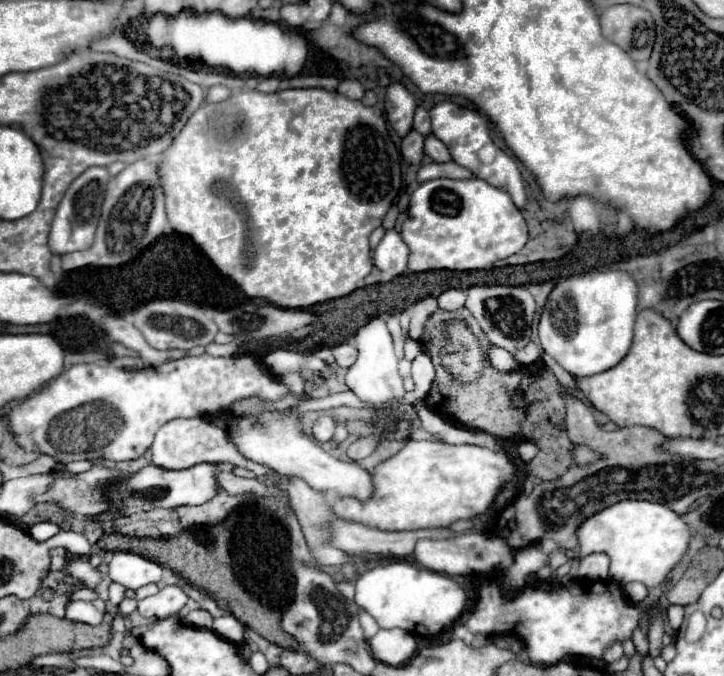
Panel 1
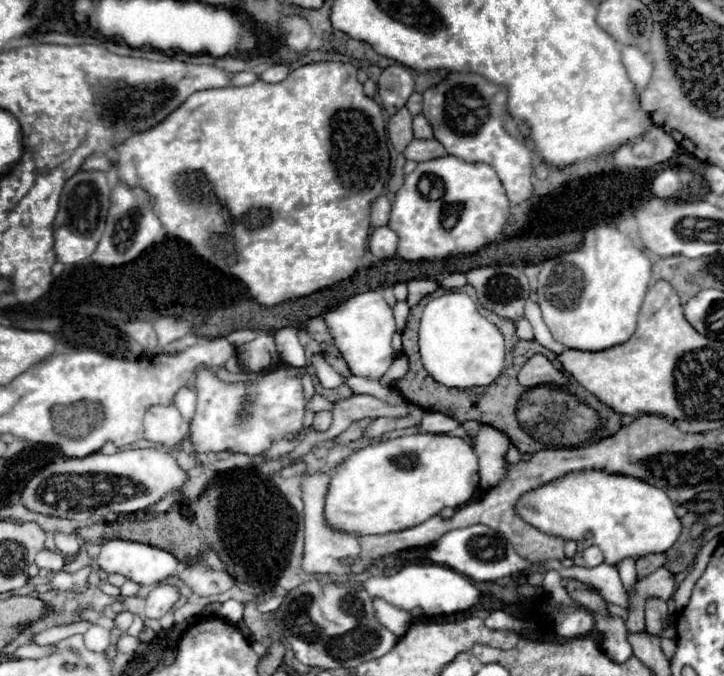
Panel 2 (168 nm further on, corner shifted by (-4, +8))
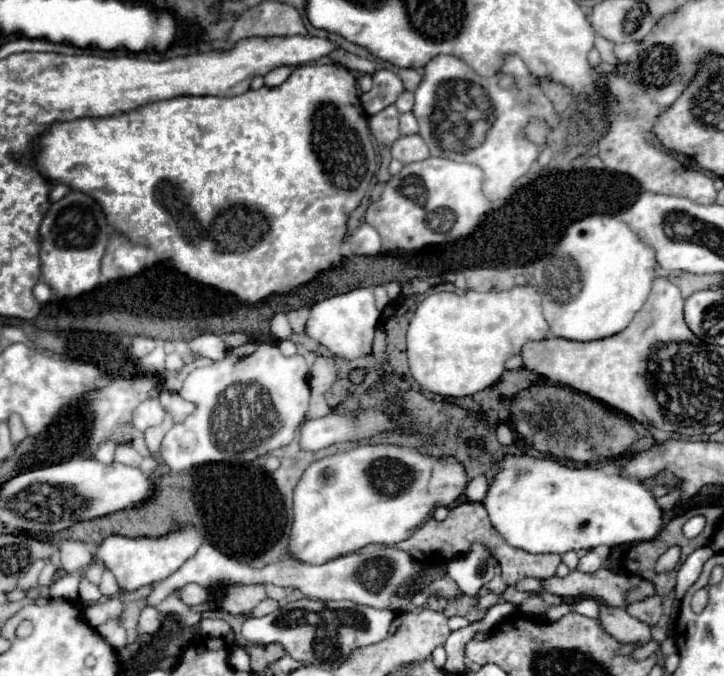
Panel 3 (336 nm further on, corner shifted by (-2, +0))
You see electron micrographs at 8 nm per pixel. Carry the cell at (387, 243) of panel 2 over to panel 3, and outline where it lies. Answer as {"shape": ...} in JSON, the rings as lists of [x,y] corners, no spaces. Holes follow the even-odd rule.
{"shape":[[[362,223],[352,235],[348,235],[348,243],[354,255],[378,255],[382,251],[380,235],[368,223]]]}

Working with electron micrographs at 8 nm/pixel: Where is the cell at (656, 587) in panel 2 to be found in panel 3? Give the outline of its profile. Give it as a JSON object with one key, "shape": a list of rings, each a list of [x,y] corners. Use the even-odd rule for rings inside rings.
{"shape":[[[598,569],[598,571],[590,573],[590,575],[580,573],[580,571],[570,571],[570,575],[564,577],[564,579],[560,579],[560,577],[544,579],[544,587],[546,587],[548,593],[558,595],[558,597],[574,597],[574,599],[590,597],[590,599],[598,599],[598,601],[606,603],[608,607],[620,607],[620,609],[626,609],[634,601],[644,601],[644,599],[656,595],[654,583],[650,583],[650,581],[646,581],[642,577],[636,577],[636,575],[612,573],[608,569]]]}

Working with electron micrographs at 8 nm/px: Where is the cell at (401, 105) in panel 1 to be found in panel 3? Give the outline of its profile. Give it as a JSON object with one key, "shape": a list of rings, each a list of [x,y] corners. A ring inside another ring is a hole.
{"shape":[[[382,69],[372,75],[372,89],[368,93],[362,93],[360,101],[368,115],[376,115],[382,109],[394,105],[402,91],[404,91],[402,79],[396,73]]]}

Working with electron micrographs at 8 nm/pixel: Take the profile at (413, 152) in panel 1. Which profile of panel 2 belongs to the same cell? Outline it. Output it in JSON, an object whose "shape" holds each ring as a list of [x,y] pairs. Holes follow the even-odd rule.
{"shape":[[[402,107],[400,111],[396,111],[396,115],[390,117],[390,121],[388,121],[388,137],[390,137],[390,141],[392,141],[392,145],[396,147],[398,153],[402,153],[406,149],[406,145],[414,139],[412,115],[408,113],[406,107]]]}

